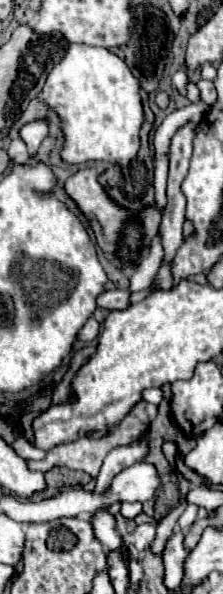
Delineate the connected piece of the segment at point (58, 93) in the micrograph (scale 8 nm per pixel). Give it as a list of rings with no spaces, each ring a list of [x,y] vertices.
[[[70,44],[64,58],[50,70],[38,98],[60,116],[64,136],[60,158],[66,164],[108,162],[126,168],[136,158],[140,150],[140,128],[144,124],[140,82],[126,62],[110,50]]]

